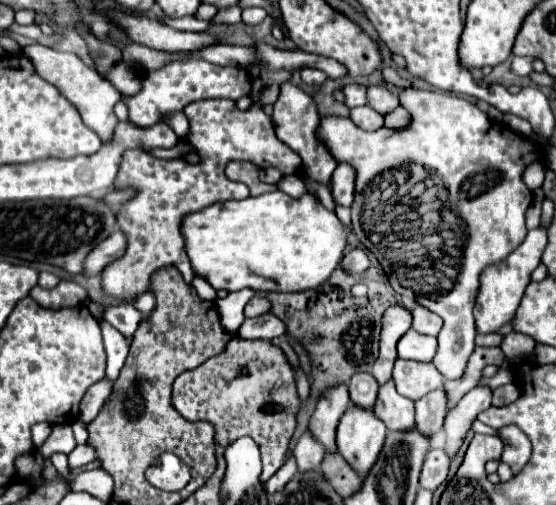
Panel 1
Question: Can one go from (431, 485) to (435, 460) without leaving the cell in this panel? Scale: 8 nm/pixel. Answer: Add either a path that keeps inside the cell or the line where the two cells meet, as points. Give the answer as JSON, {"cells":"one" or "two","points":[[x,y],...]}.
{"cells":"one","points":[[431,473]]}

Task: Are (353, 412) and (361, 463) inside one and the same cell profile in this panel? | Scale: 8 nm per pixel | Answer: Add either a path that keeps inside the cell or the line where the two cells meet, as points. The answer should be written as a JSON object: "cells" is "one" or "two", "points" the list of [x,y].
{"cells":"one","points":[[360,432]]}

